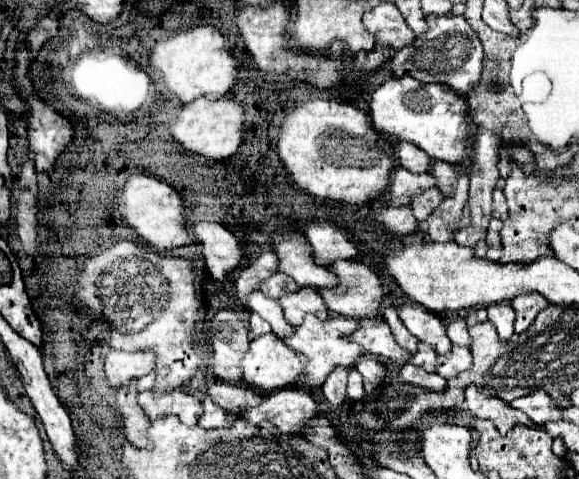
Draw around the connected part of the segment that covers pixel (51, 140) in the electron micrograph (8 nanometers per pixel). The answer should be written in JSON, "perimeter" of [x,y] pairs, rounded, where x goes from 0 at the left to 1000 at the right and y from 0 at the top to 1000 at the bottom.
{"perimeter":[[[47,205],[47,217],[54,221],[54,242],[50,242],[50,334],[60,342],[64,359],[88,359],[98,330],[112,317],[116,301],[126,288],[126,263],[92,221],[85,221],[71,209]]]}

